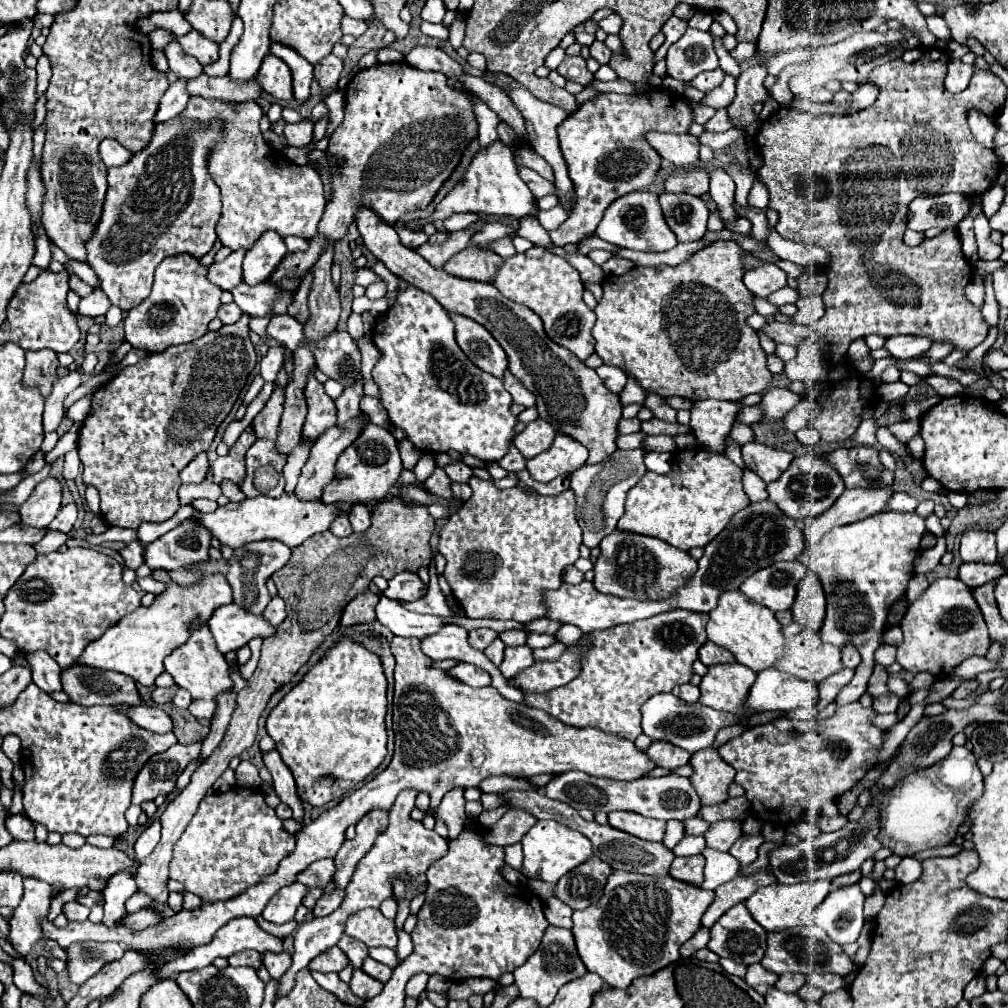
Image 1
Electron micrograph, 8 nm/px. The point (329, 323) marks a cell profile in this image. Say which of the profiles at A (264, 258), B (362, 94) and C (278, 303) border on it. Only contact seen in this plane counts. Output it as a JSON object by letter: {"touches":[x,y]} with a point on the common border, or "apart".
{"A":"apart","B":{"touches":[320,254]},"C":"apart"}

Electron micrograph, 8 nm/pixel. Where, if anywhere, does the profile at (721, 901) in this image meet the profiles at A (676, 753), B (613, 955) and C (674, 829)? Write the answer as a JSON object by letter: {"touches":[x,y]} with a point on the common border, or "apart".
{"A":"apart","B":{"touches":[707,908]},"C":"apart"}

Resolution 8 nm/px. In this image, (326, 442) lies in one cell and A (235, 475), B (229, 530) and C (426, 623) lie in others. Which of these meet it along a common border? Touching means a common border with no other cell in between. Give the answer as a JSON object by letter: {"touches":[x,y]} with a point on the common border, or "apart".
{"A":"apart","B":{"touches":[305,499]},"C":"apart"}

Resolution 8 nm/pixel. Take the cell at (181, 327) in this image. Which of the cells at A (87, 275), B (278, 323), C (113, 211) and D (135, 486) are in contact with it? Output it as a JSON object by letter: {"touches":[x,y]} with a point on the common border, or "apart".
{"A":"apart","B":"apart","C":{"touches":[154,273]},"D":{"touches":[179,345]}}

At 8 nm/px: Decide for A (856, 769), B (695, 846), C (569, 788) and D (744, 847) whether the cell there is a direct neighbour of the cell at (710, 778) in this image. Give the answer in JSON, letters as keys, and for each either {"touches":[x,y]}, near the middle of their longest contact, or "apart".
{"A":{"touches":[728,764]},"B":"apart","C":{"touches":[695,791]},"D":"apart"}

